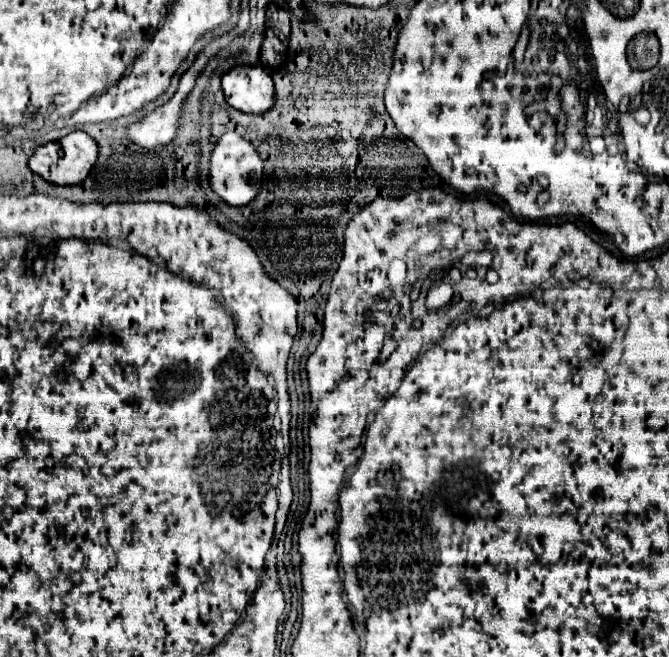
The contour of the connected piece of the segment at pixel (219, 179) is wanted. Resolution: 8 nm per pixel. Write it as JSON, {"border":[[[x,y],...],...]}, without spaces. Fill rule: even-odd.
{"border":[[[226,132],[216,140],[216,146],[210,154],[208,184],[228,206],[244,206],[256,196],[258,178],[264,176],[262,170],[262,160],[258,152],[252,148],[252,144],[248,144],[248,140],[244,140],[236,132]]]}

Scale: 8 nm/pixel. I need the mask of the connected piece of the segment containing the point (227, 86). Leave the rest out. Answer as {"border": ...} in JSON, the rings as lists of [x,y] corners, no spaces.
{"border":[[[236,64],[222,74],[226,102],[242,112],[262,114],[274,104],[274,82],[262,64]]]}

